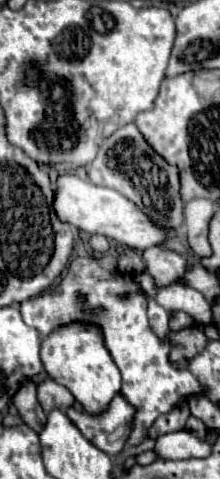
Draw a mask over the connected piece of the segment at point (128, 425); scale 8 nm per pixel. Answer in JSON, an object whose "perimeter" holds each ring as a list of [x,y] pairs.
{"perimeter":[[[116,393],[112,403],[108,405],[108,409],[98,415],[90,415],[86,411],[76,411],[74,407],[70,407],[66,411],[66,415],[74,421],[74,425],[82,431],[82,435],[88,441],[92,441],[96,447],[100,447],[100,451],[114,457],[124,449],[124,445],[132,433],[136,409],[134,409],[134,405],[130,405],[124,399],[122,393]]]}

